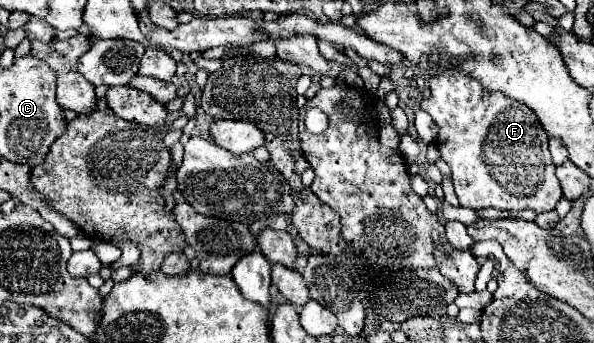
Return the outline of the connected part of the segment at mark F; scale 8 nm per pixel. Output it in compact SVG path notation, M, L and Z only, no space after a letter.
M442 73L430 79L430 97L420 101L420 109L426 111L434 123L438 125L436 147L442 159L452 169L452 183L462 207L484 209L496 207L506 211L524 211L530 209L534 213L546 213L556 207L562 199L562 187L558 177L554 175L556 165L552 163L548 151L548 135L544 127L538 123L538 117L526 109L524 103L510 99L502 93L488 93L478 79L470 79L470 75L458 73Z

